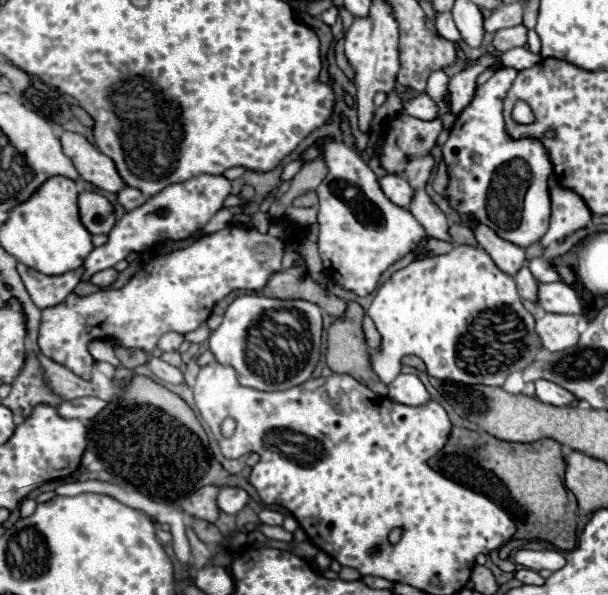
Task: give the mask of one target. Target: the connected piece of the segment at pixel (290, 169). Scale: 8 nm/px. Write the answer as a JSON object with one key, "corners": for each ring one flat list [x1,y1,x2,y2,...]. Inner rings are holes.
{"corners":[[296,160,285,164,281,173,281,180,284,182,293,179,293,177,302,169,303,165,304,161,301,160]]}

